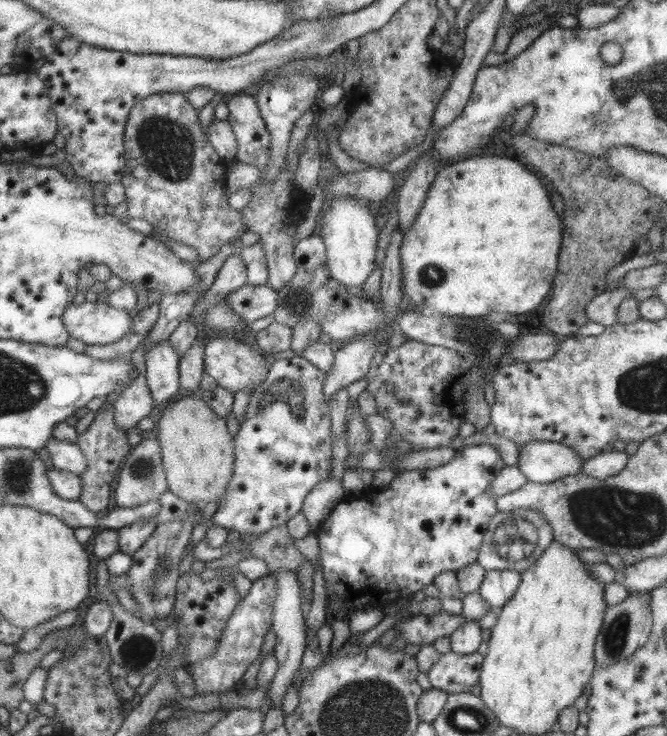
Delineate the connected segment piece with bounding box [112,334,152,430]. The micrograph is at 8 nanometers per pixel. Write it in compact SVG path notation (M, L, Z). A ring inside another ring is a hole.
M147 334L129 356L131 365L137 373L136 378L112 402L113 422L117 428L124 428L124 430L129 430L137 424L138 420L148 416L152 408L151 395L145 385L145 353L143 351L145 338Z

